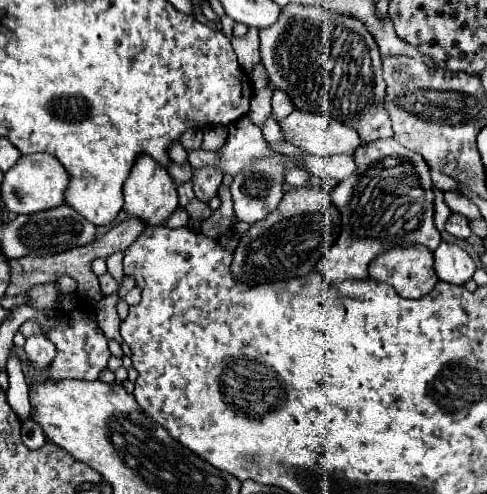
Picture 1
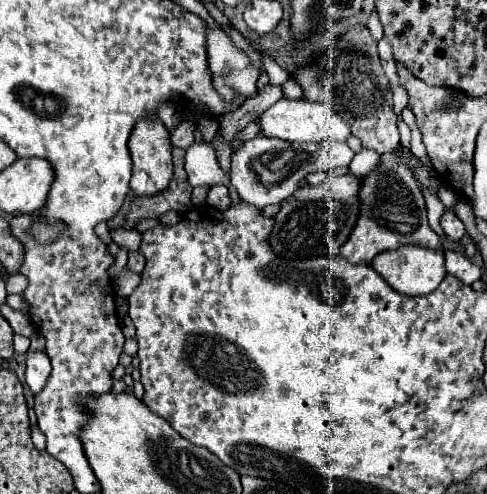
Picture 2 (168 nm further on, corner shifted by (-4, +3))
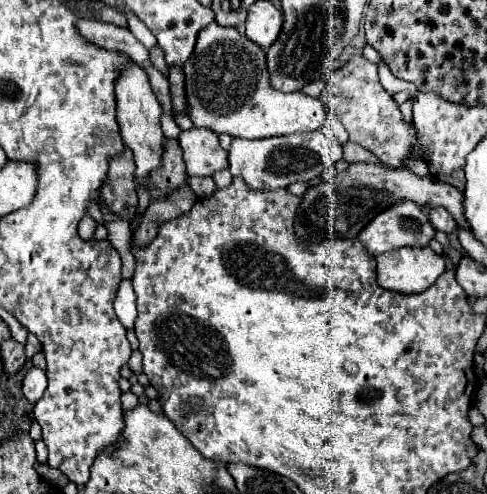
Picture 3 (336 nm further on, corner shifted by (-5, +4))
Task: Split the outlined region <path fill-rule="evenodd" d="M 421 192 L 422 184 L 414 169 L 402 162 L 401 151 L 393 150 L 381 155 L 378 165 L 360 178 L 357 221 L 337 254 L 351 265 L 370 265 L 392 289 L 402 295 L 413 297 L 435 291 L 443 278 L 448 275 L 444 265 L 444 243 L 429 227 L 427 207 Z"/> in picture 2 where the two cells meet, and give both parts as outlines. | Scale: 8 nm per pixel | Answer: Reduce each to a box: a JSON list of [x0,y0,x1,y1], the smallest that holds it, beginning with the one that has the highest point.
[[338,150,444,265],[370,245,448,296]]

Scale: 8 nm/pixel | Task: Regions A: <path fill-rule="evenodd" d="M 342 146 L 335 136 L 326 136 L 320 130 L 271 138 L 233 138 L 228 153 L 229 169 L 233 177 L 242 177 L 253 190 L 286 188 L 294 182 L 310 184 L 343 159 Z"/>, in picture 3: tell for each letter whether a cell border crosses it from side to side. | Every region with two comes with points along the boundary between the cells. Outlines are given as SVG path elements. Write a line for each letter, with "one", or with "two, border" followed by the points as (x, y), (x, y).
A: one

